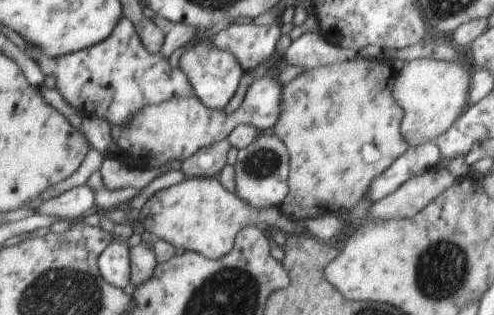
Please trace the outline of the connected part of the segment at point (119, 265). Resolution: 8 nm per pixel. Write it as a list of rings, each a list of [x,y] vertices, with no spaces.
[[[114,239],[98,257],[98,271],[110,286],[124,289],[130,285],[130,249]]]

